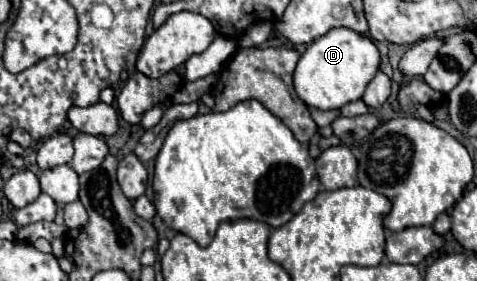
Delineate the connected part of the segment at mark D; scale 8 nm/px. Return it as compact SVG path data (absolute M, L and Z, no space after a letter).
M347 27L329 29L317 41L313 41L307 51L301 55L295 73L293 87L295 93L309 105L321 111L341 109L343 105L363 97L365 87L379 71L379 51L375 43Z

